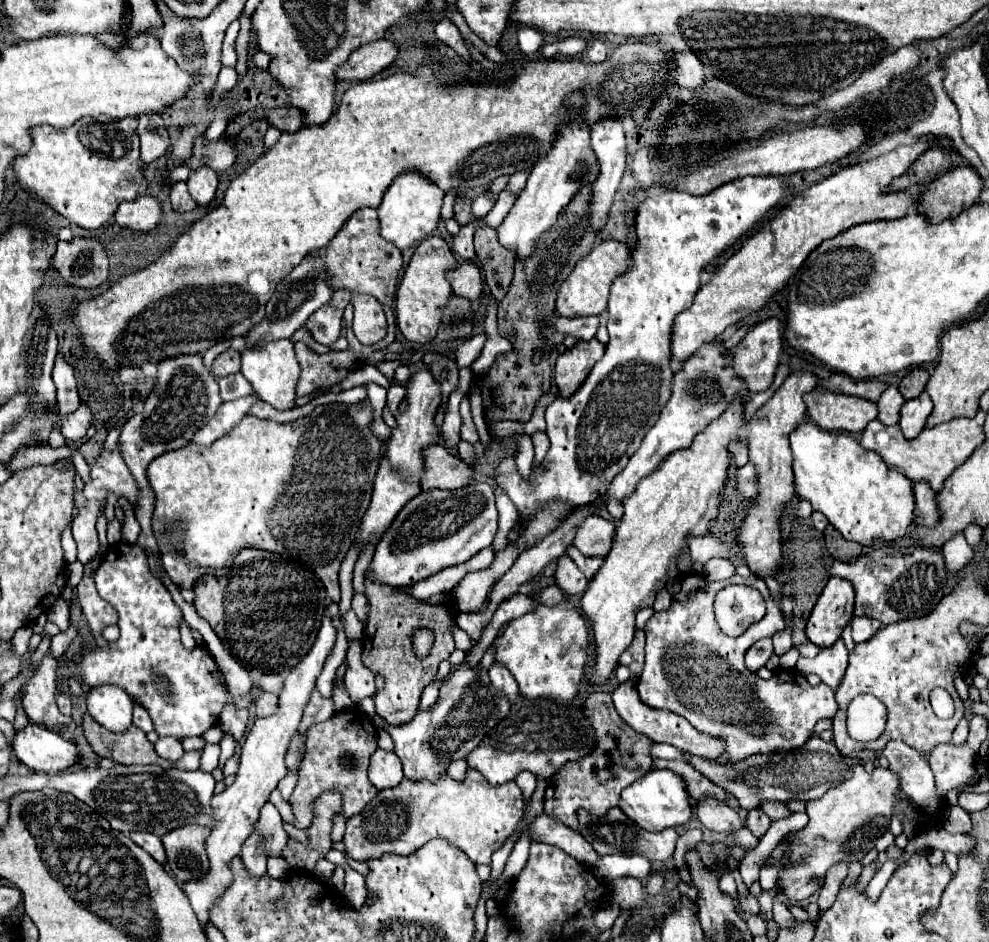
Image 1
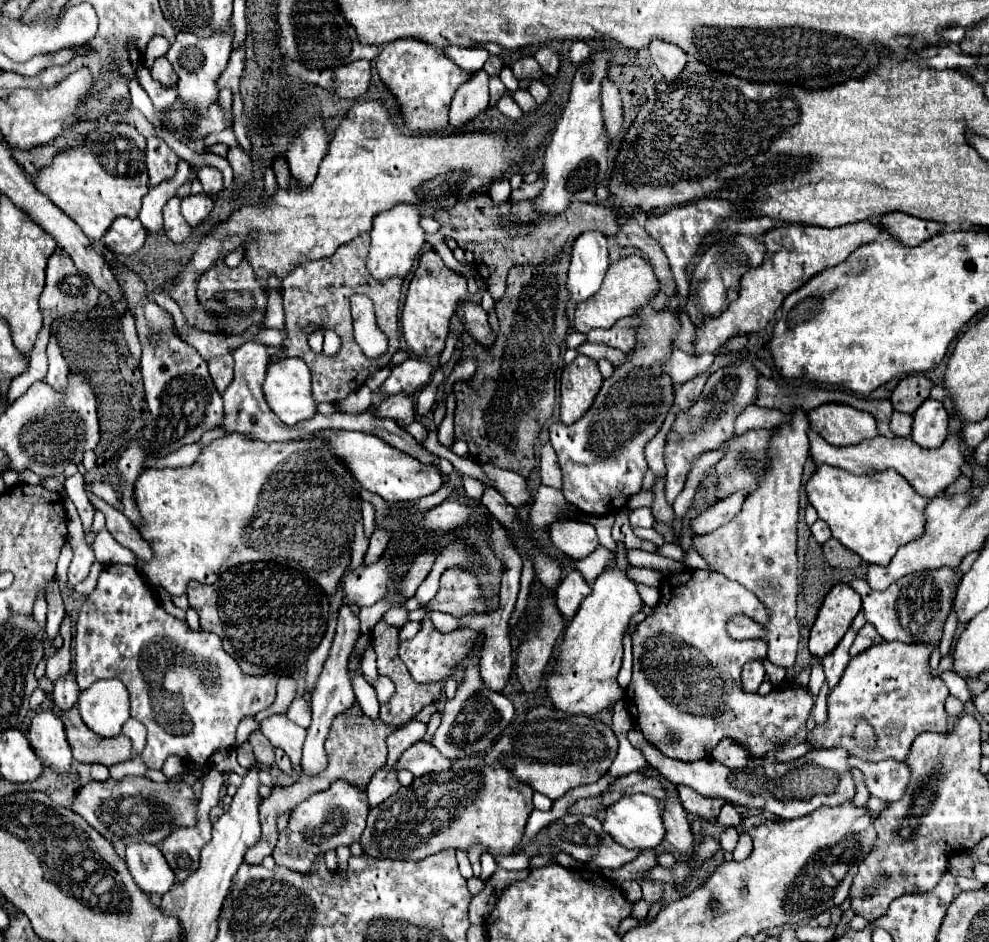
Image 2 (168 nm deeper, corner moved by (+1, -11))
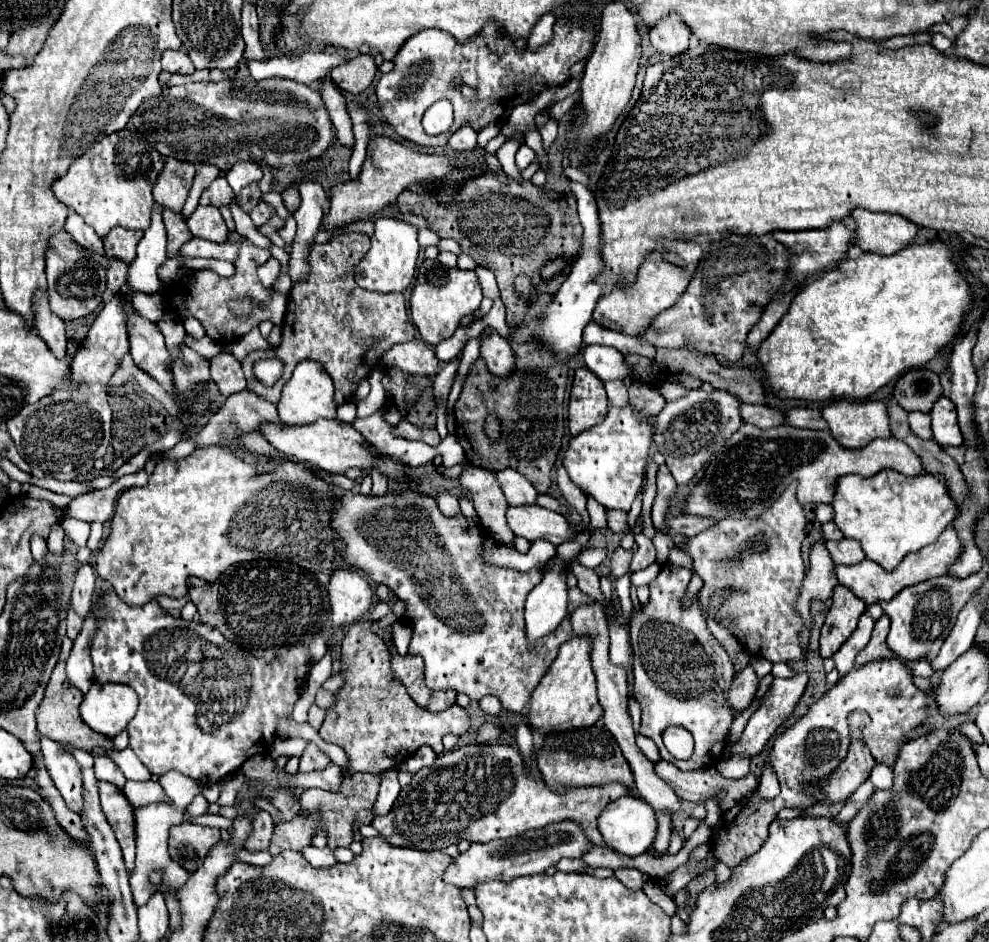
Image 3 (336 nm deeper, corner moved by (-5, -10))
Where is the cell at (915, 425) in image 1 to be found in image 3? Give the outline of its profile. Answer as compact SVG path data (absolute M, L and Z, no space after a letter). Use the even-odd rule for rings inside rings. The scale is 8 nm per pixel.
M942 396L932 412L932 432L934 432L934 440L940 446L962 446L964 438L958 426L958 416L956 416L956 406L950 398Z

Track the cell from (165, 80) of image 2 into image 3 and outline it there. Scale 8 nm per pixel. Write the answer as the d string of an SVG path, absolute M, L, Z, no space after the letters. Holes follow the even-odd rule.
M166 50L161 57L162 70L174 74L192 74L194 64L184 50Z

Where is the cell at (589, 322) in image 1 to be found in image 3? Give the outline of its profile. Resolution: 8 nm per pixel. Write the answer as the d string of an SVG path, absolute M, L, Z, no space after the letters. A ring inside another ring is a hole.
M732 234L714 242L700 260L688 290L640 338L654 346L688 348L702 356L722 354L728 362L736 362L746 348L746 334L760 320L760 310L770 302L770 290L778 290L782 284L782 270L786 270L786 248L772 234Z

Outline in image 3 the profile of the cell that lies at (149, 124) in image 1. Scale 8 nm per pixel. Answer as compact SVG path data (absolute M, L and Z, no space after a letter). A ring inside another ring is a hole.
M168 158L154 186L156 204L168 210L174 210L178 214L188 198L194 174L196 174L194 164L180 162L176 158Z

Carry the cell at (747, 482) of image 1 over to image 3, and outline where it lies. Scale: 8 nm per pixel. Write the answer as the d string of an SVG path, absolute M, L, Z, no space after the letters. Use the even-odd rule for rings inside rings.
M676 516L676 518L670 518L670 526L674 532L682 534L682 536L696 536L698 532L702 530L708 530L708 526L714 526L716 520L712 518L700 518L700 516Z

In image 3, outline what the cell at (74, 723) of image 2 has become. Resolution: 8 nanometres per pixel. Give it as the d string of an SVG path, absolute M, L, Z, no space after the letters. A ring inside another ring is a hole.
M58 662L54 672L52 672L52 678L46 686L46 694L44 694L44 700L40 702L38 706L38 714L36 714L36 720L38 720L38 732L40 736L46 736L50 740L56 740L60 744L70 744L74 748L82 748L82 750L92 750L94 746L104 746L106 750L112 750L112 740L108 738L102 738L102 734L90 730L80 714L78 714L78 708L80 708L80 702L82 702L82 692L76 688L76 686L70 686L70 680L66 678L66 670L64 670L64 662Z

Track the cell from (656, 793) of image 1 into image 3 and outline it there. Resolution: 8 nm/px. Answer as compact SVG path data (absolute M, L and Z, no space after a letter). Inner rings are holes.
M622 796L622 798L610 802L602 810L602 814L598 816L598 830L604 838L604 842L612 850L626 854L626 856L638 856L638 854L644 854L656 838L656 816L654 816L654 810L650 808L650 804L644 802L642 798Z

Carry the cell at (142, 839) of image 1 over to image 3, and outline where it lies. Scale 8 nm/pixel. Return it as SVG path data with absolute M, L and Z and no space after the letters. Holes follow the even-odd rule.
M150 804L148 808L136 810L136 870L130 874L130 888L136 908L144 906L152 896L152 884L148 882L150 872L164 870L162 884L170 888L180 888L190 878L190 874L182 866L178 866L168 854L168 830L182 822L184 822L184 810L172 808L172 804Z

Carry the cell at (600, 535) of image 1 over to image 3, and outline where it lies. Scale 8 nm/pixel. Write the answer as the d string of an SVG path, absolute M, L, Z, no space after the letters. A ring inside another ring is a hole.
M538 504L509 507L506 518L515 536L524 537L528 541L546 538L554 546L558 546L574 538L564 516Z

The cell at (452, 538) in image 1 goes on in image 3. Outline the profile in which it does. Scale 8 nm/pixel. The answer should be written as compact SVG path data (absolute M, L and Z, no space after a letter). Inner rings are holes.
M352 568L334 570L334 574L330 576L328 594L334 628L352 624L372 608L374 592L370 588L370 582Z

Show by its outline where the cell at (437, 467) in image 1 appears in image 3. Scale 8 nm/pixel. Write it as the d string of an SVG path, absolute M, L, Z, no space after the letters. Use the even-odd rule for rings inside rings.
M318 420L306 426L274 426L274 422L266 422L266 426L262 426L262 430L258 430L278 452L314 464L326 472L332 474L344 474L346 468L368 468L368 464L372 468L380 468L386 476L396 476L400 478L404 472L404 466L400 462L394 462L390 458L376 458L370 450L370 446L364 442L362 434L358 434L354 430L352 424L340 422L340 420Z

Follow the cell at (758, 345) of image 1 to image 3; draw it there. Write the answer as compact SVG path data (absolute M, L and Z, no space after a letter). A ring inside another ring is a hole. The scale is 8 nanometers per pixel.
M690 390L686 396L666 402L662 412L654 418L654 444L656 450L666 458L674 480L678 484L688 484L688 480L702 468L702 464L712 458L742 424L740 400L724 390L714 390L712 394L704 390Z

